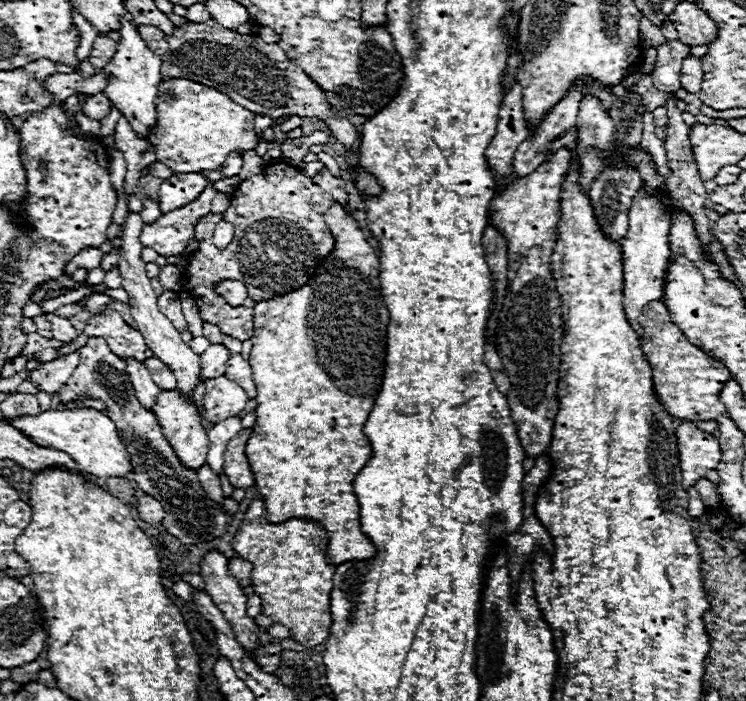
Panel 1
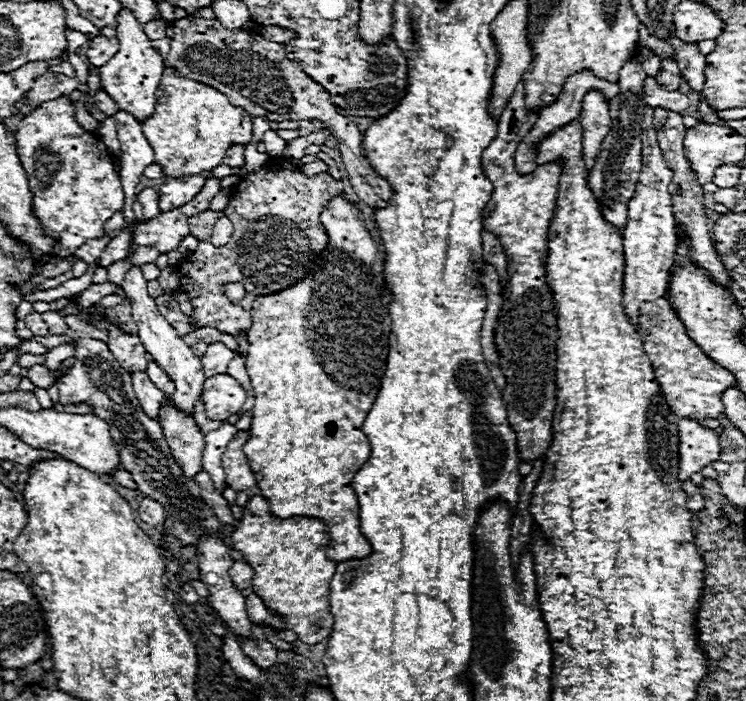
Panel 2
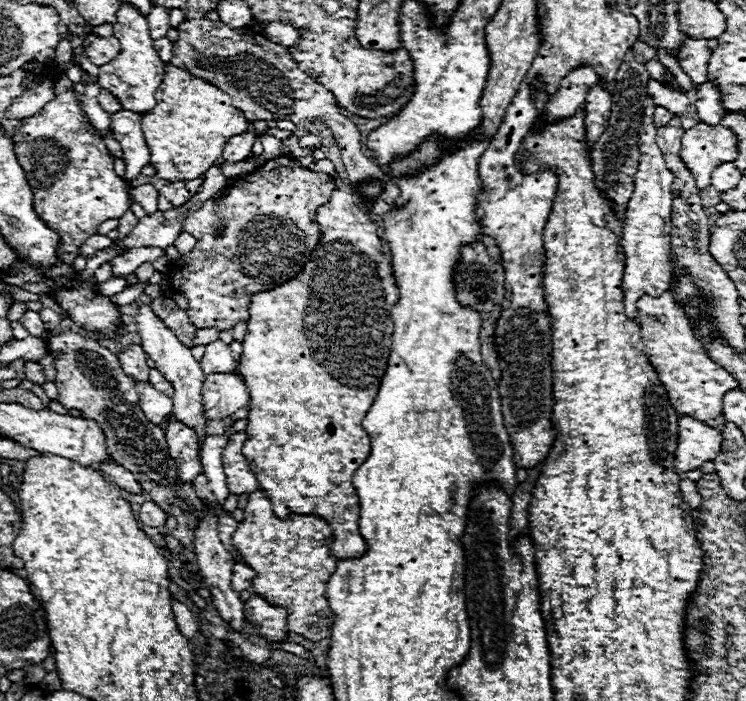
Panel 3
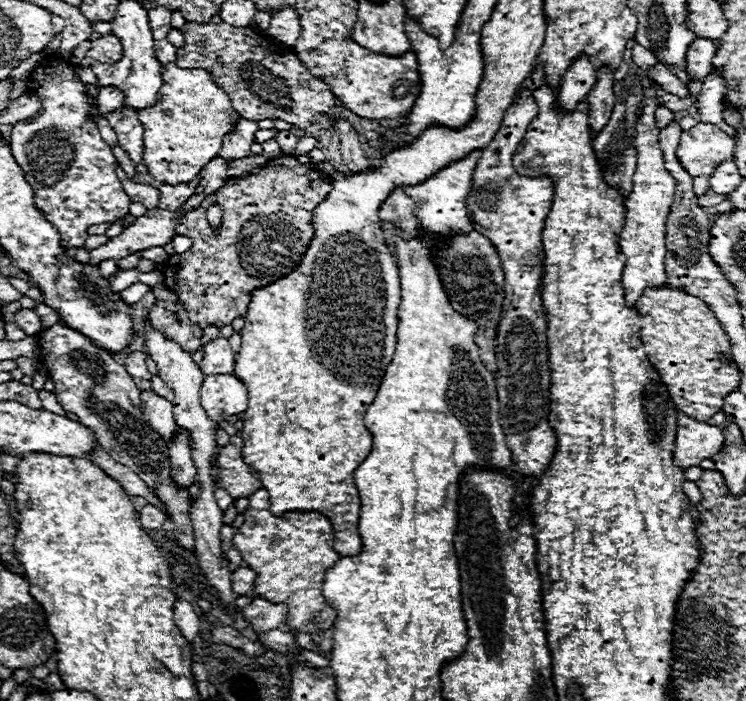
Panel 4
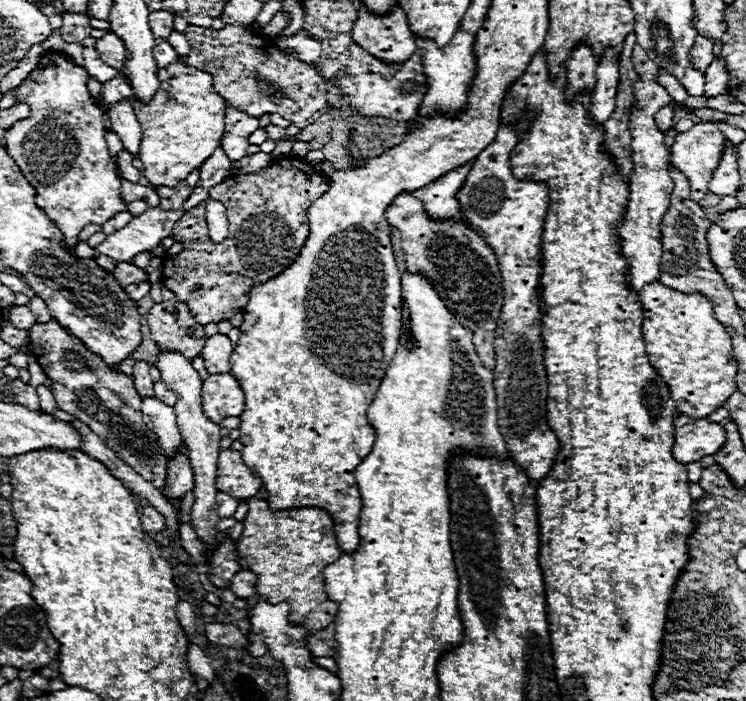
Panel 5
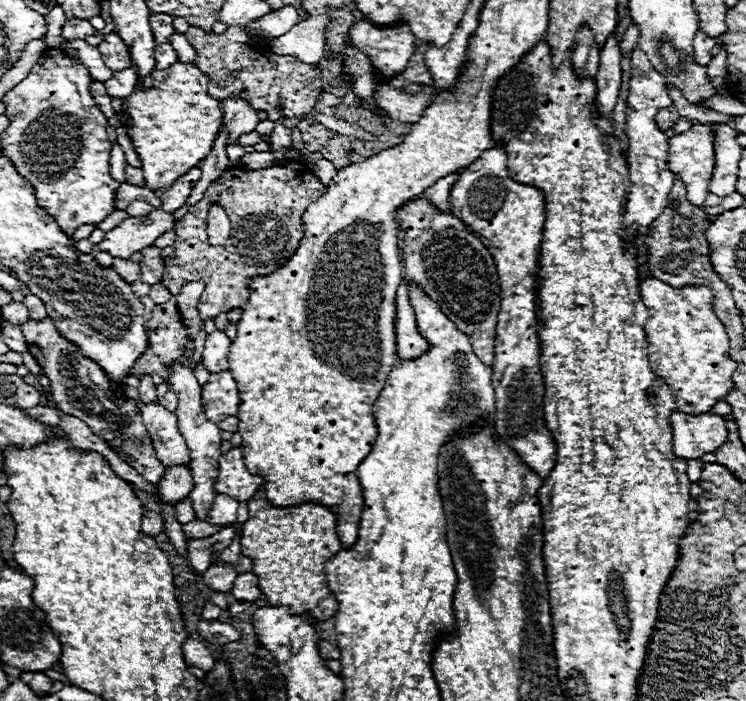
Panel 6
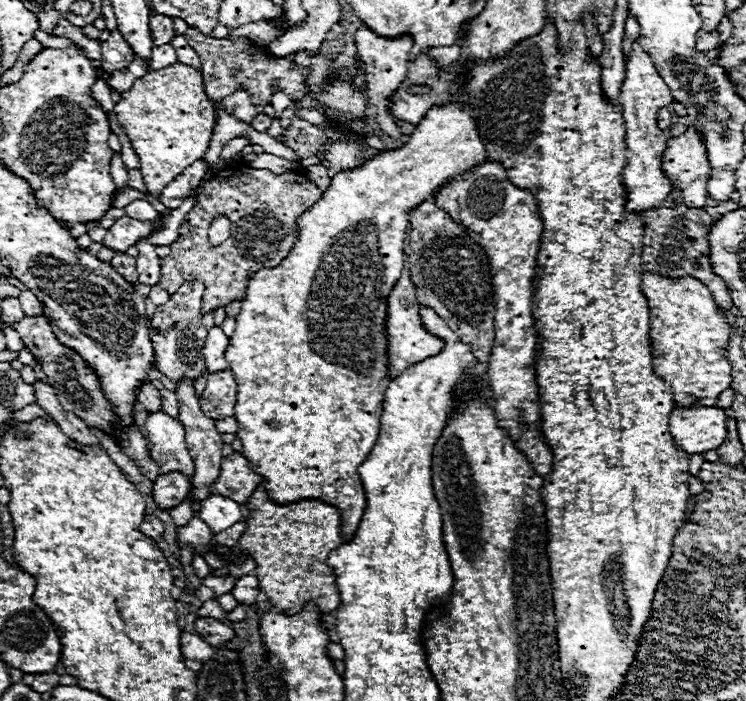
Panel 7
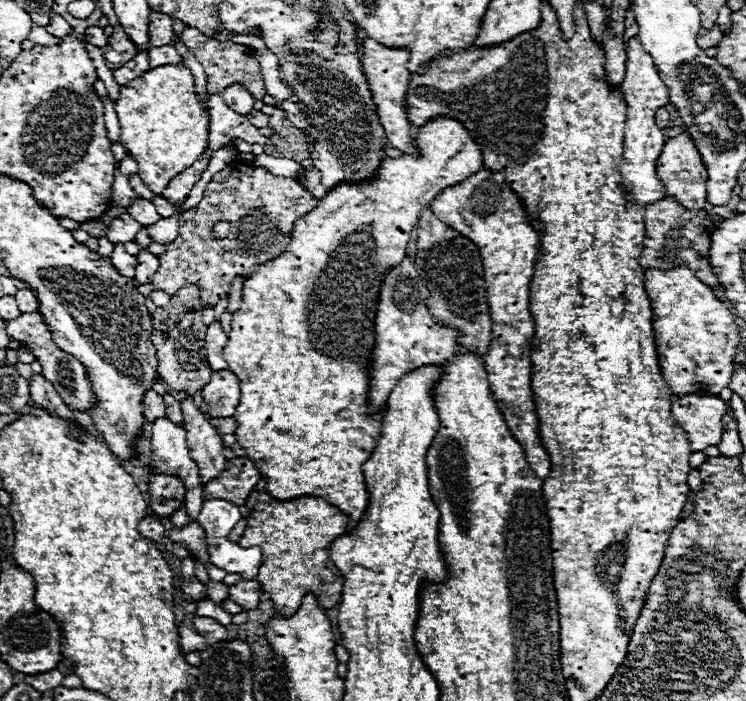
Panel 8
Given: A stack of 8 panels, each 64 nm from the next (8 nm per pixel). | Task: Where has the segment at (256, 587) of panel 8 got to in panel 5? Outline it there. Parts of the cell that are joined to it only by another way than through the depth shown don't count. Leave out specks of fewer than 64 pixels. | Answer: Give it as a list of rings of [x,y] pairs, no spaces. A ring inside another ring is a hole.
[[[240,570],[232,576],[230,580],[230,590],[238,596],[238,598],[250,598],[256,594],[254,590],[256,584],[256,574],[252,570]]]

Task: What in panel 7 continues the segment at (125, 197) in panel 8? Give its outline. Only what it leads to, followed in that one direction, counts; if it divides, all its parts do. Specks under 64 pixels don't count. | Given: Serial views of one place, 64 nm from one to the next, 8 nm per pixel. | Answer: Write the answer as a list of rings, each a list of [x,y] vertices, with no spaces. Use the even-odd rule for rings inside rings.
[[[118,152],[112,156],[112,162],[110,162],[110,174],[112,174],[112,178],[114,178],[114,182],[116,182],[118,188],[124,188],[124,186],[128,184],[128,172],[126,172],[124,162],[122,162],[122,156],[120,156]]]

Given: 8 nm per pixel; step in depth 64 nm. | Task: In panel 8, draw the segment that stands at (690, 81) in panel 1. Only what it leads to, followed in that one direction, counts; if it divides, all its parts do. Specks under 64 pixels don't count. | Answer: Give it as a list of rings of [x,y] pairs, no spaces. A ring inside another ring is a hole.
[[[712,26],[710,30],[700,30],[700,34],[698,34],[698,38],[696,38],[696,42],[698,42],[698,46],[702,48],[702,50],[706,50],[706,48],[712,48],[712,46],[716,46],[718,42],[720,42],[720,38],[722,38],[724,34],[720,32],[720,28],[718,26]]]

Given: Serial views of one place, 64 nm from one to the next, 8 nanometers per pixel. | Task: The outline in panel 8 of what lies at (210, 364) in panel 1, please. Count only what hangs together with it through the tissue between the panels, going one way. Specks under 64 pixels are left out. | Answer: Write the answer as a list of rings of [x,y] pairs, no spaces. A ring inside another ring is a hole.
[[[212,322],[206,330],[206,358],[208,358],[208,364],[212,366],[212,370],[224,370],[226,368],[226,360],[222,358],[222,350],[228,342],[228,336],[222,332],[220,328],[220,322]]]

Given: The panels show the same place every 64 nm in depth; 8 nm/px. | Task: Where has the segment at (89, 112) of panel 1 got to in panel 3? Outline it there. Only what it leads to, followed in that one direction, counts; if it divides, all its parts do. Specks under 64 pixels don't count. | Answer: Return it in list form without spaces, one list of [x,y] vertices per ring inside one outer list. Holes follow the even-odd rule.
[[[100,90],[100,94],[98,94],[98,104],[100,104],[100,108],[102,108],[104,112],[108,112],[108,114],[114,114],[114,112],[122,110],[120,102],[116,100],[116,96],[114,96],[114,94],[108,94],[108,90]]]

